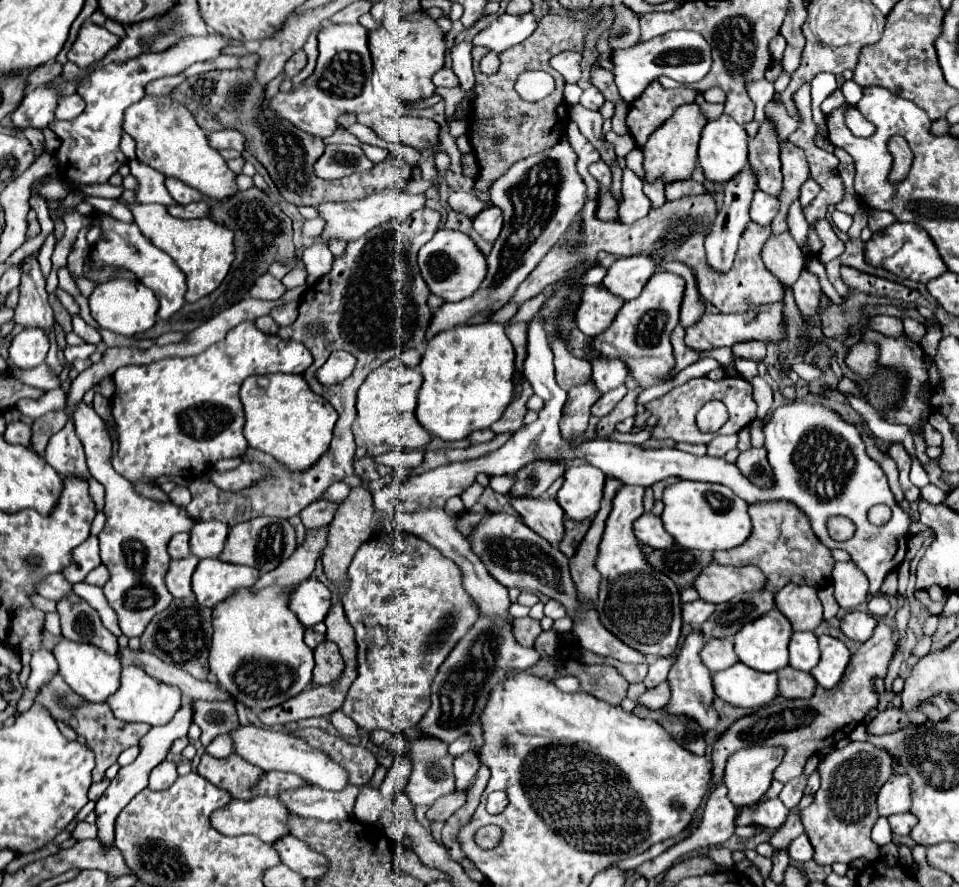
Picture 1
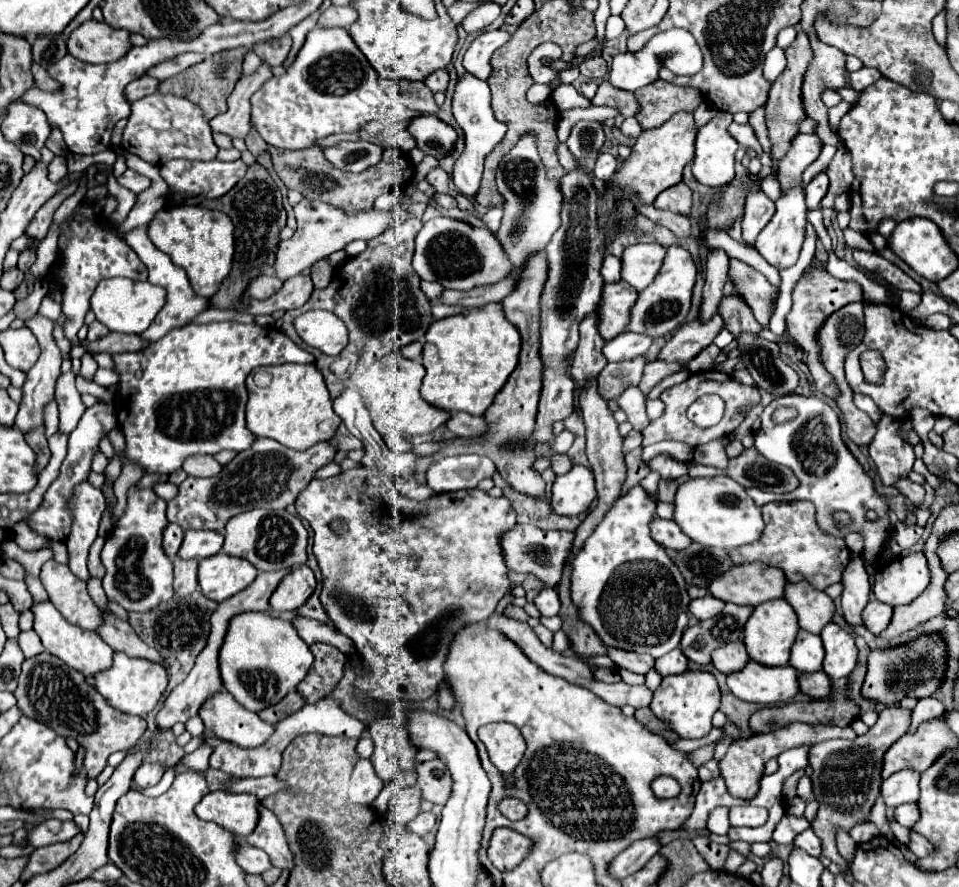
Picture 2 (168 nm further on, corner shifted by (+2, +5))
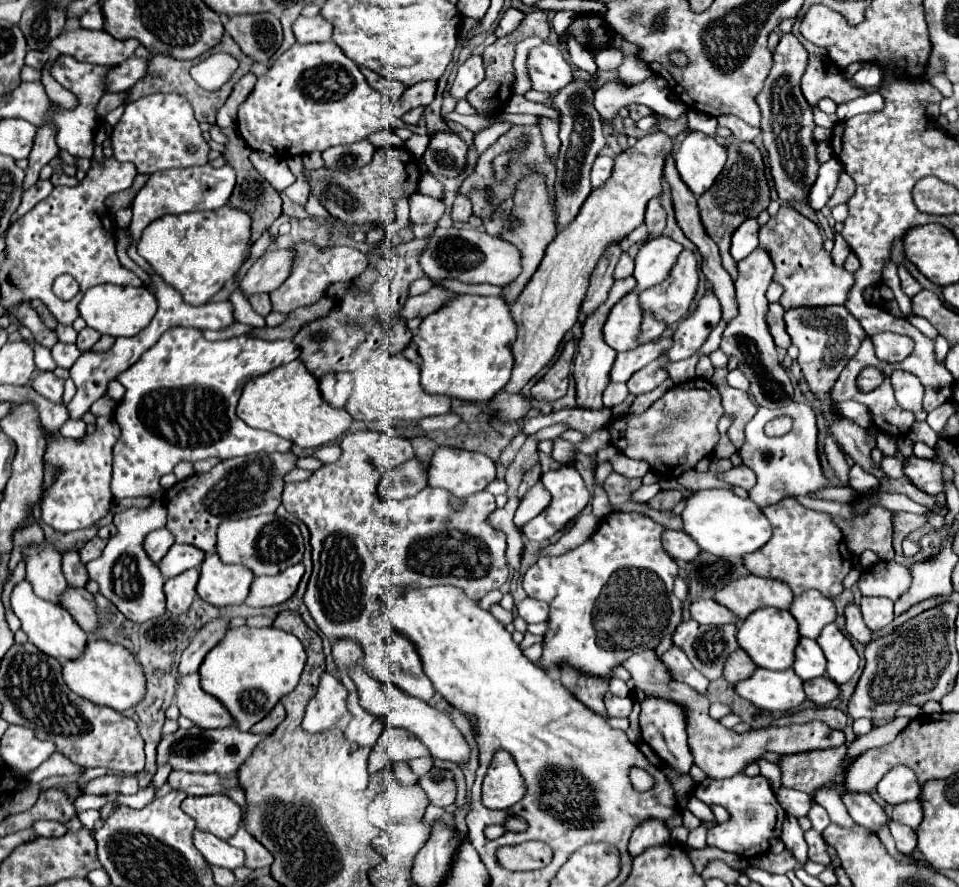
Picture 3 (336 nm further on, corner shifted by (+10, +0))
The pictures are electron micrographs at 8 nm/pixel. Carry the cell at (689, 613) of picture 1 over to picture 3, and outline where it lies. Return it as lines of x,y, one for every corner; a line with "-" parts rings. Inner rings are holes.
699,600
691,604
691,616
703,624
737,624
739,616
715,600

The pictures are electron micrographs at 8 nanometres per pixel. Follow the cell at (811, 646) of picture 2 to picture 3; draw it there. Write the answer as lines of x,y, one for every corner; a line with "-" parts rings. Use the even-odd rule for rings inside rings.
803,638
799,642
799,652
797,652
797,658
793,664
795,674
805,682
811,678
825,676
825,670
827,670
825,664
827,664
827,660
825,660
825,654
819,648
819,644
811,638

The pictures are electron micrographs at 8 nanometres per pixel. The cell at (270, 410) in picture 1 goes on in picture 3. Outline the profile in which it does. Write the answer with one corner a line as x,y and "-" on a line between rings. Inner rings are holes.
299,358
247,382
239,398
237,412
249,426
273,432
301,448
319,448
341,436
353,422
345,408
335,408
323,400
317,378

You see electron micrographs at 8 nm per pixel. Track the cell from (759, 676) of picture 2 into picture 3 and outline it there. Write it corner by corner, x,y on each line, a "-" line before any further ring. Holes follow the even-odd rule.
757,668
751,678
735,684
735,688
739,696
769,712
793,710
807,698
803,692
803,680
793,672
793,668
779,672

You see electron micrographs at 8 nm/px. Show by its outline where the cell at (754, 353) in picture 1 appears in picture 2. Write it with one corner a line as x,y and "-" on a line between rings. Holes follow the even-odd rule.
725,297
719,305
719,313
727,319
727,329
733,337
741,333
761,333
761,325
755,321
751,309
737,297

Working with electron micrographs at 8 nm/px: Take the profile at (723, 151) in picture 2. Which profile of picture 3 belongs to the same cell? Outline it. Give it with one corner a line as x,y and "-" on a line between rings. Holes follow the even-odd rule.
693,130
685,136
673,156
681,180
697,198
711,188
727,160
725,148
719,146
715,138

